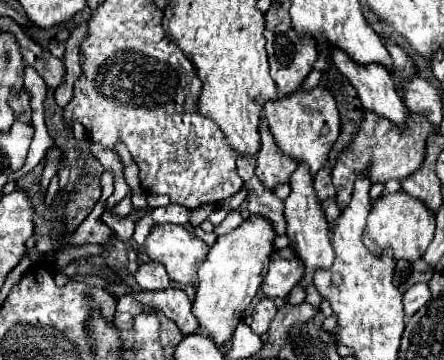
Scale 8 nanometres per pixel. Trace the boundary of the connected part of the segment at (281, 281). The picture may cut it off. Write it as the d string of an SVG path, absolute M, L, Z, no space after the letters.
M289 247L275 249L271 253L269 271L265 275L265 283L261 289L265 297L283 299L295 287L295 283L299 283L301 277L303 277L303 265L299 263L299 259L295 259L293 251Z

